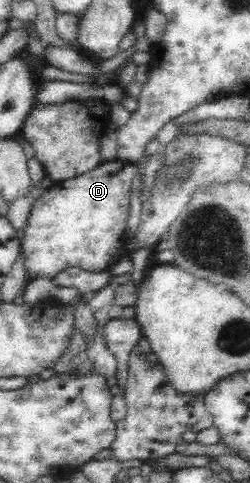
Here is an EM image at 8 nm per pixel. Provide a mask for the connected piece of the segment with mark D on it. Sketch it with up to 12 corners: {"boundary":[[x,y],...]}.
{"boundary":[[108,160],[31,203],[28,277],[109,271],[136,167]]}

